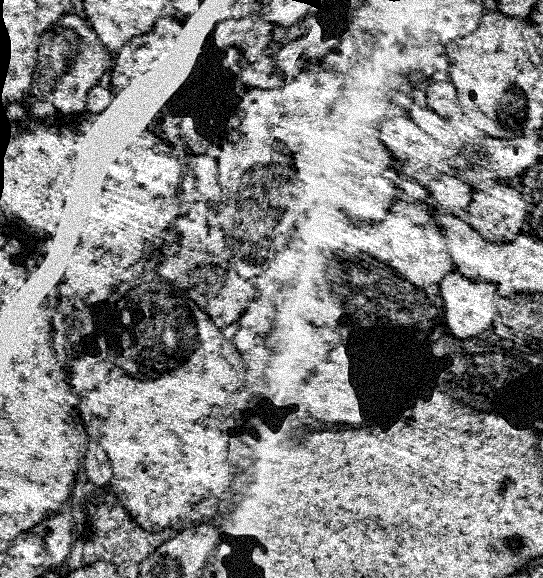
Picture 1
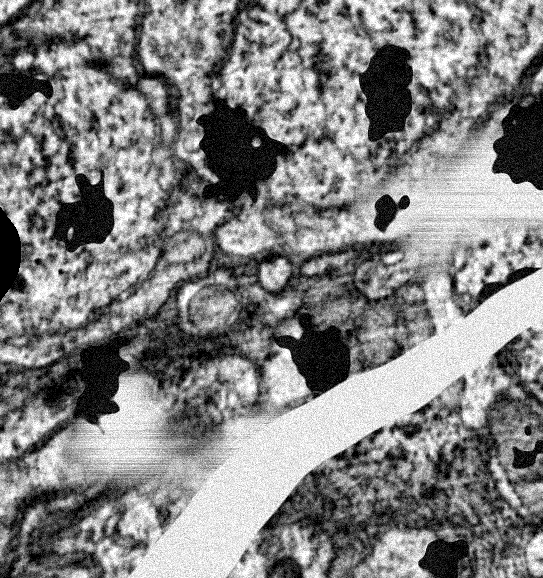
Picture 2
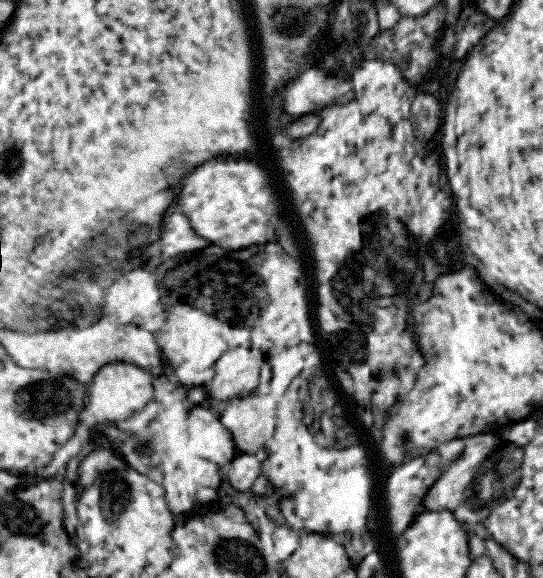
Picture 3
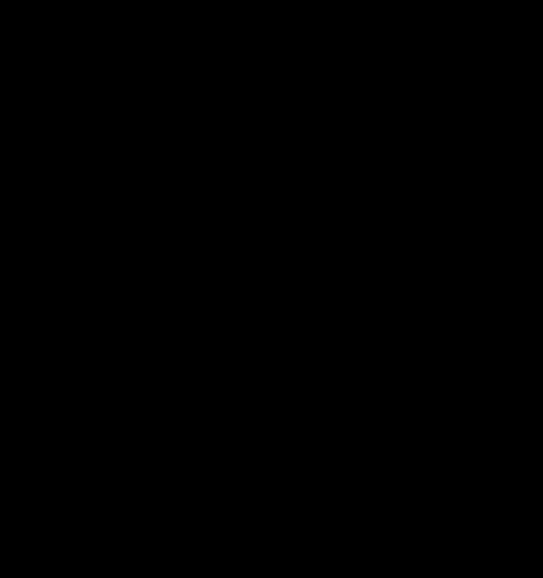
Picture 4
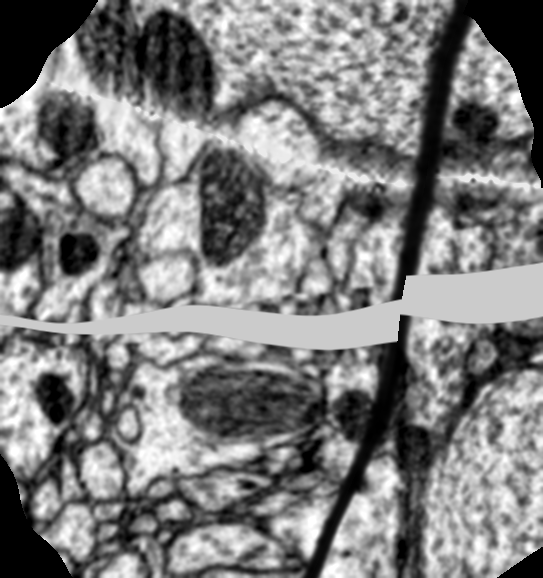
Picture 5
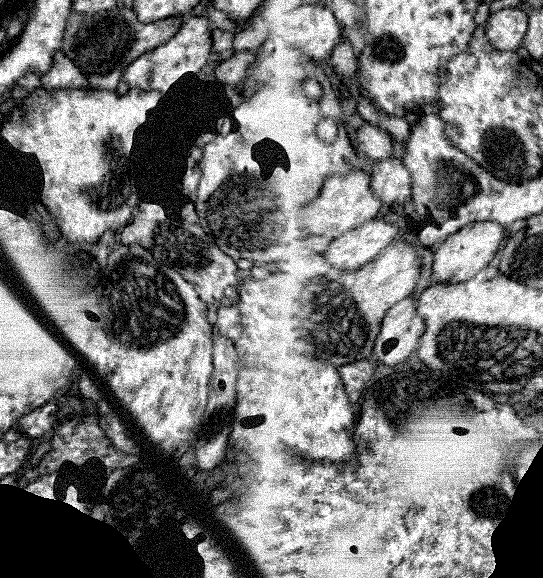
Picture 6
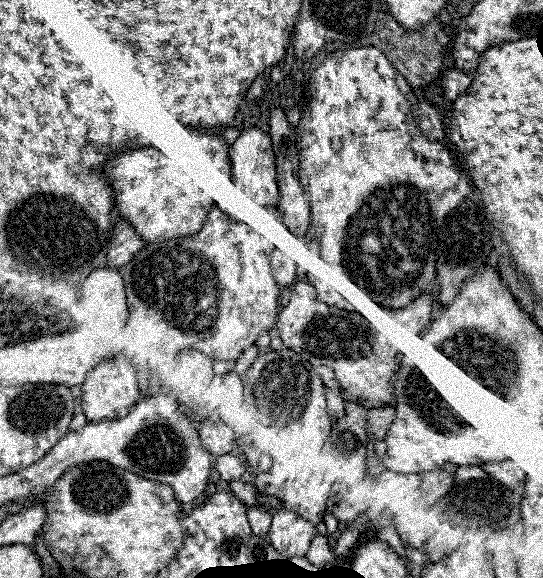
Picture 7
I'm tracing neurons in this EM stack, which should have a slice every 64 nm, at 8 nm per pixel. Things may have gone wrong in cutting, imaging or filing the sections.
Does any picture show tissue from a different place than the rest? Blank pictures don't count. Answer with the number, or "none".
2

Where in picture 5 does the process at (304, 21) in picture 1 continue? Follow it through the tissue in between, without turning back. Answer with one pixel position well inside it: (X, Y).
(72, 489)

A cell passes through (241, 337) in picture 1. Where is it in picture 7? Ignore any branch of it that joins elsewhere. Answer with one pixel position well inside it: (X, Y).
(284, 262)

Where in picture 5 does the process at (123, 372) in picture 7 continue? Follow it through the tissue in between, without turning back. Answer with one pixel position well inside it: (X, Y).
(109, 187)

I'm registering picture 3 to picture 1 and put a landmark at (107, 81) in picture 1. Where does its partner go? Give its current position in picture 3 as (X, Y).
(435, 472)

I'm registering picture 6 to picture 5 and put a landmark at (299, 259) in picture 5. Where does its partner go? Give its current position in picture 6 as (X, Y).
(250, 329)

